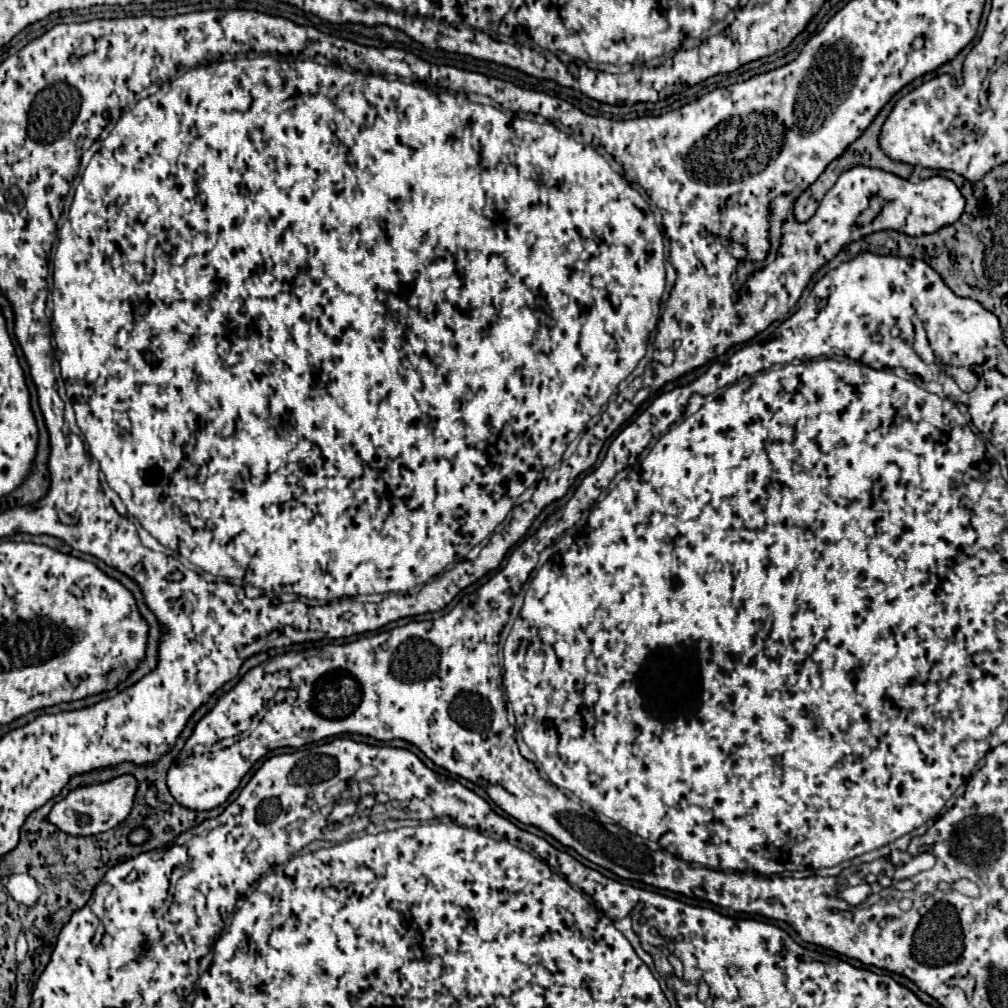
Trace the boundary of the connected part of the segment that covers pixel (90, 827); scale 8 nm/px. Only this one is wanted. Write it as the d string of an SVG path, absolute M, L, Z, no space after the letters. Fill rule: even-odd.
M131 774L111 778L109 782L77 786L61 802L57 802L51 808L49 820L59 830L63 830L65 834L71 834L71 836L89 836L89 834L107 832L109 828L113 828L115 824L121 824L129 816L129 812L133 810L137 788L139 788L139 782Z

